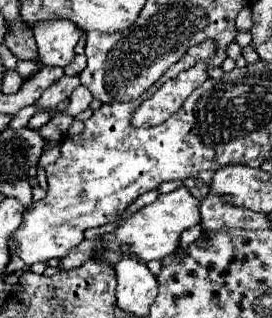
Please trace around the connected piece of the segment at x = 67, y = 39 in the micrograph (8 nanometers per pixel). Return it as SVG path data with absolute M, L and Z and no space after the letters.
M45 19L33 23L37 49L43 65L65 67L75 57L75 45L81 37L81 29L69 19Z

